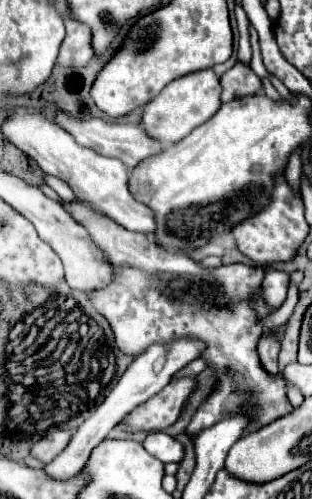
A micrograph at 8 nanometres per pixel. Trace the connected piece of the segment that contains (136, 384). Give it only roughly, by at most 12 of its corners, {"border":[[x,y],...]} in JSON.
{"border":[[191,338],[151,346],[45,464],[73,478],[125,414],[203,352]]}

